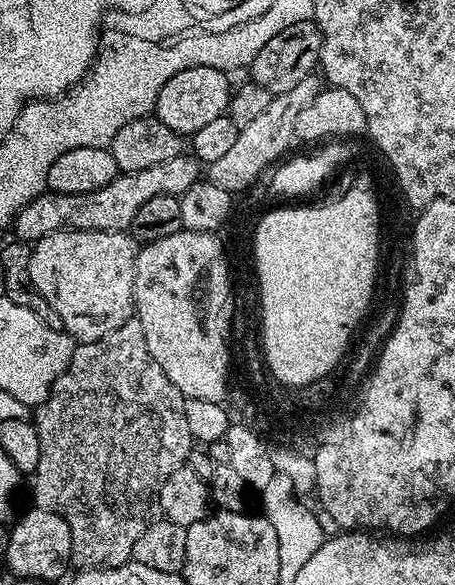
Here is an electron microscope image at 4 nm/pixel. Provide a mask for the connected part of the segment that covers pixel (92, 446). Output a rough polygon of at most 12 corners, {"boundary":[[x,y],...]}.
{"boundary":[[137,319],[33,410],[33,504],[73,560],[134,556],[192,442]]}

